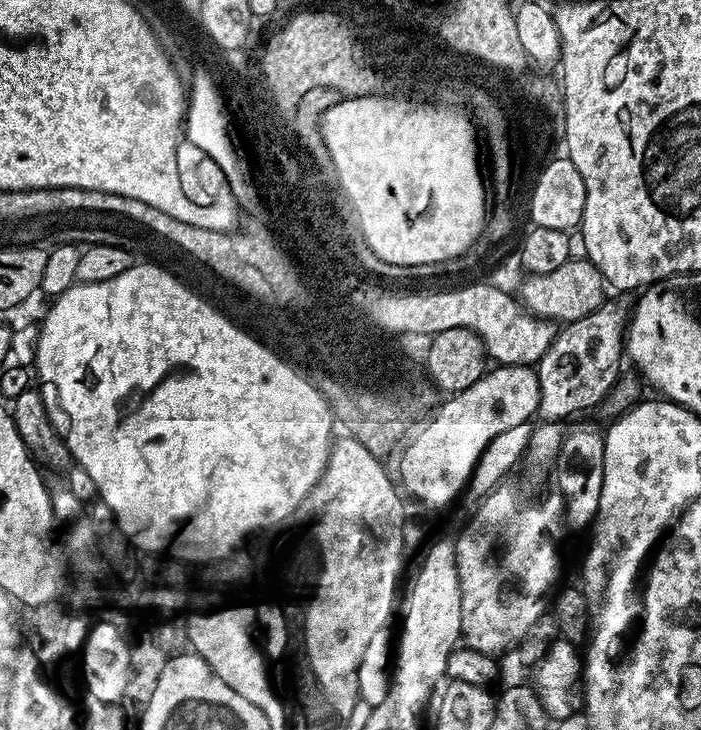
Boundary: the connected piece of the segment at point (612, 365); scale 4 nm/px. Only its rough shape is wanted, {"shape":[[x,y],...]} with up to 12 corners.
{"shape":[[629,309],[565,323],[539,364],[539,419],[564,422],[607,395]]}

